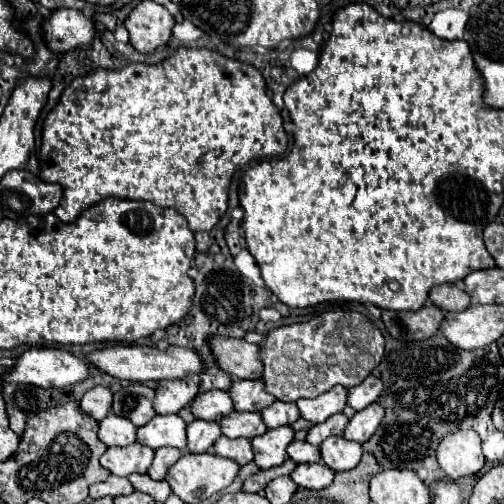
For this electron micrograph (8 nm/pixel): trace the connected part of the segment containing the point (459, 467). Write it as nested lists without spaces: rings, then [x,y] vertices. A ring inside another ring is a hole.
[[[454,430],[438,444],[438,464],[448,478],[474,476],[484,466],[480,436],[474,430]]]

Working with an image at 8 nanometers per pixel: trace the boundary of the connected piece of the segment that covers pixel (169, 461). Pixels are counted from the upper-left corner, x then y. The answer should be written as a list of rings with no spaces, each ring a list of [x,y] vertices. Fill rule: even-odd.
[[[160,448],[160,450],[156,450],[156,452],[154,452],[152,466],[148,468],[148,476],[150,476],[152,480],[162,480],[162,478],[166,476],[168,468],[170,468],[172,464],[176,464],[180,456],[182,456],[182,452],[176,450],[176,448]]]

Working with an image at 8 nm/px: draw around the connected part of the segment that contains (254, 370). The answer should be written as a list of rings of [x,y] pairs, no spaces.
[[[214,336],[210,350],[216,358],[216,366],[236,378],[260,378],[262,362],[256,344],[248,344],[238,338]]]

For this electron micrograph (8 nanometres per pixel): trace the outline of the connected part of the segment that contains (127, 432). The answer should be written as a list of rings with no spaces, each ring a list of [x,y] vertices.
[[[110,414],[100,422],[98,438],[106,446],[128,446],[136,442],[136,426],[130,420]]]

